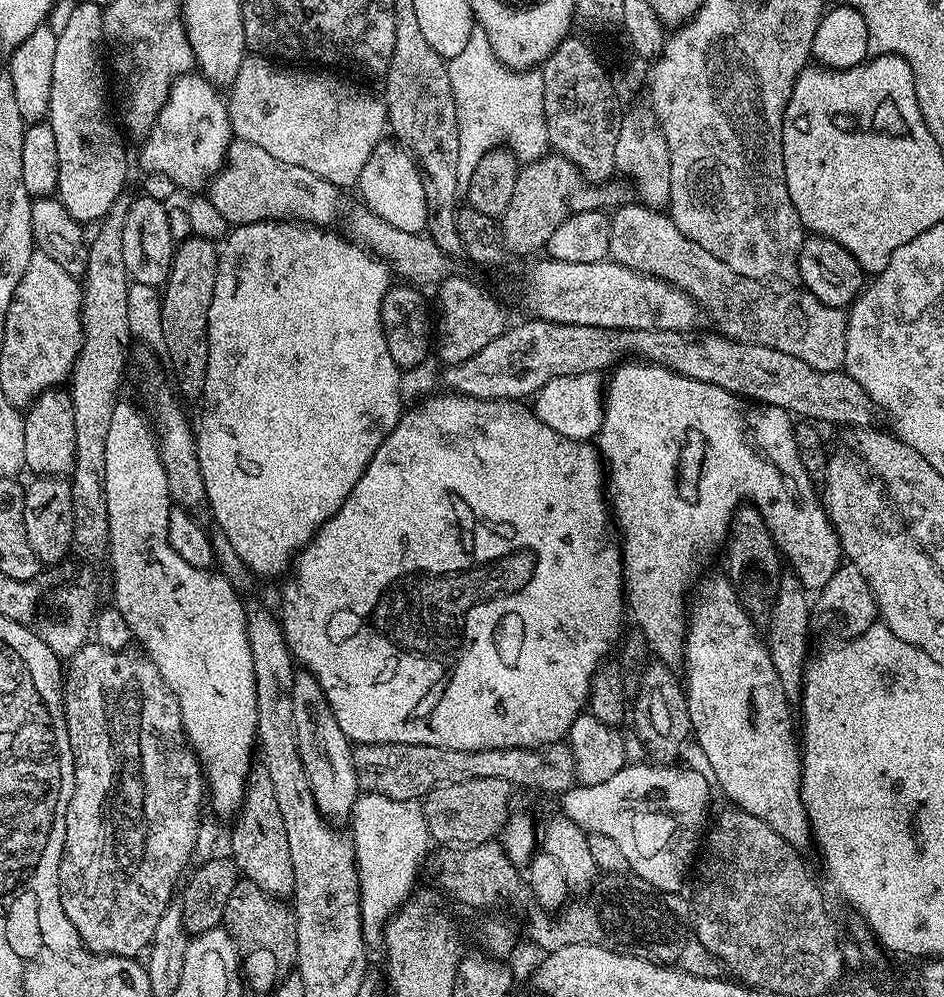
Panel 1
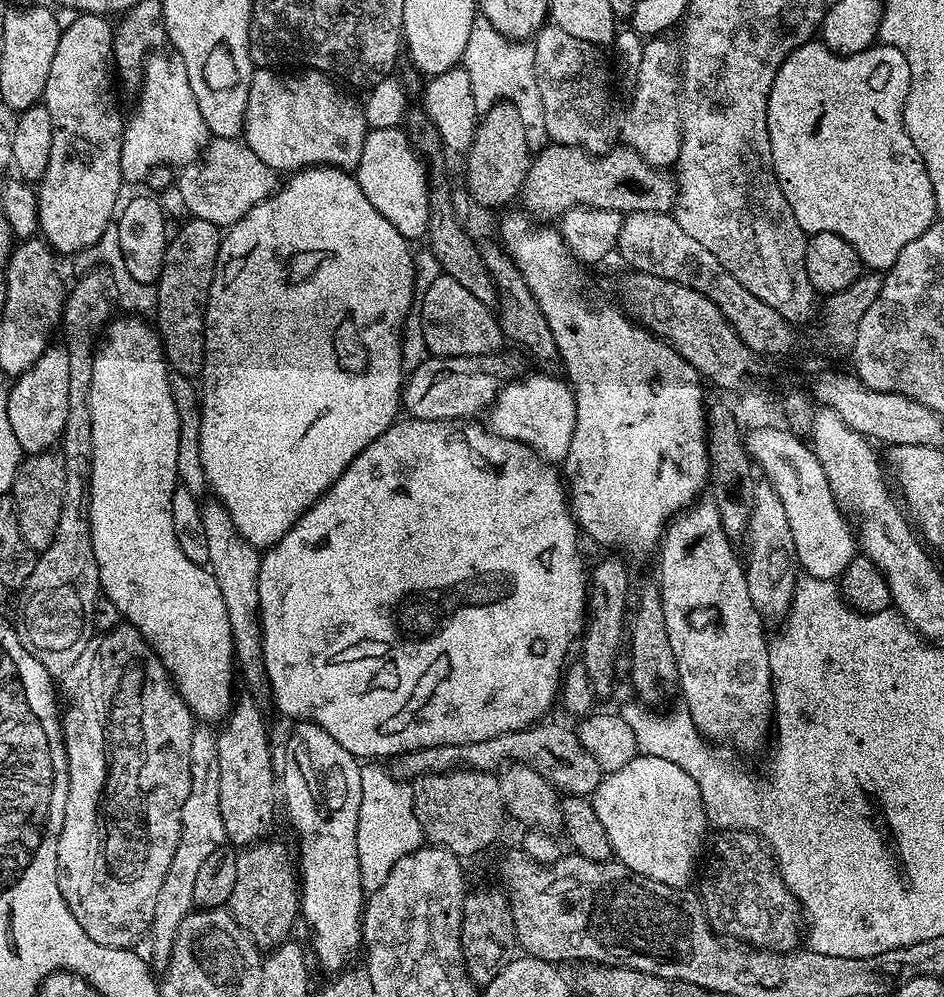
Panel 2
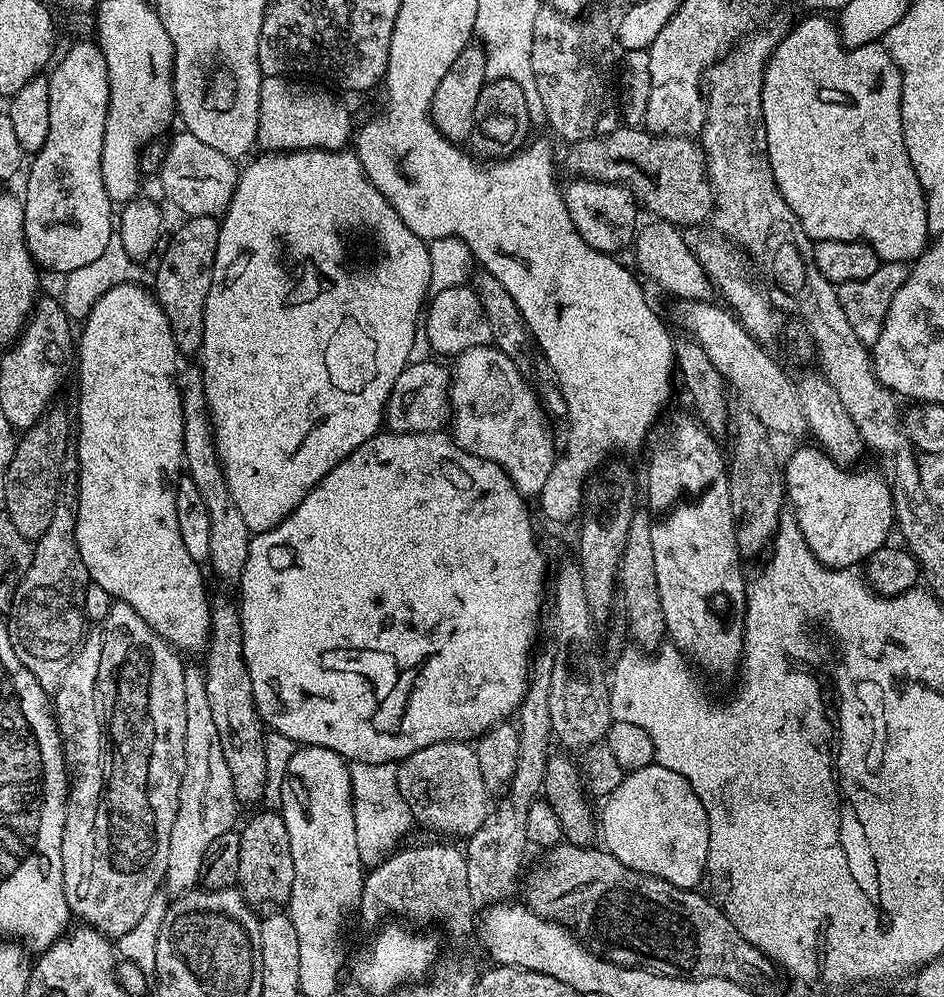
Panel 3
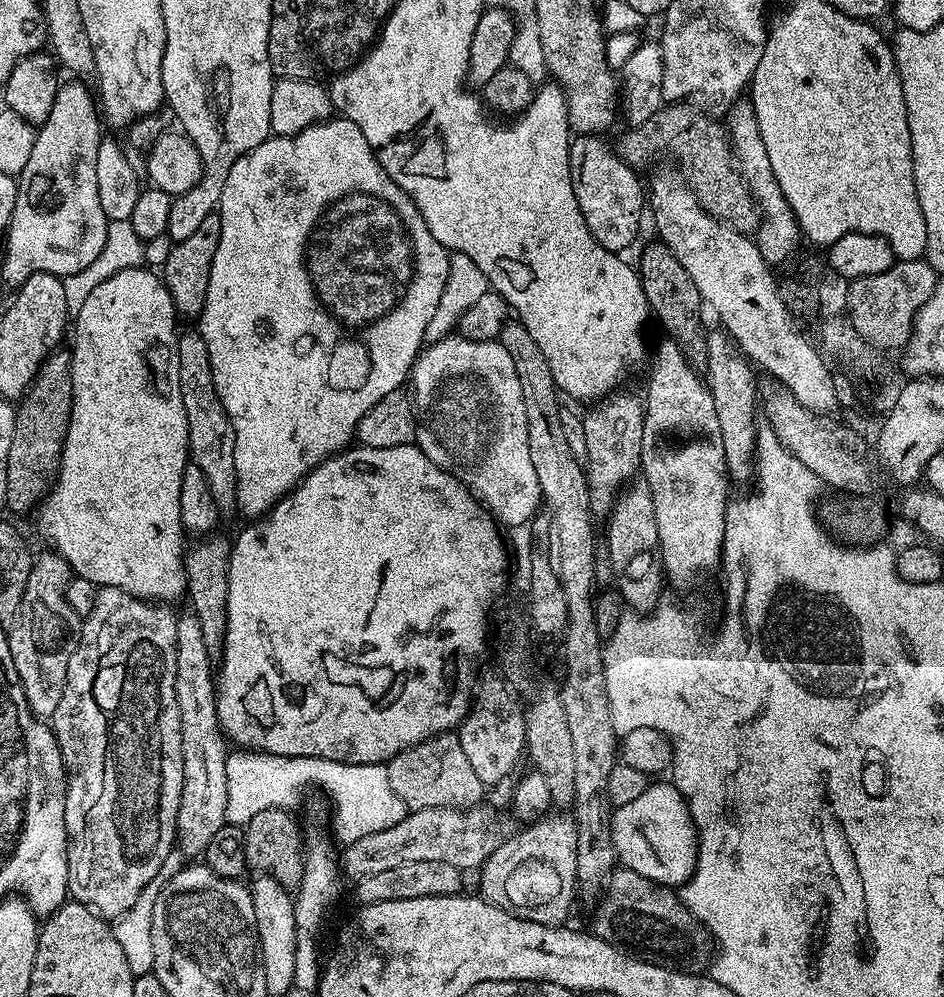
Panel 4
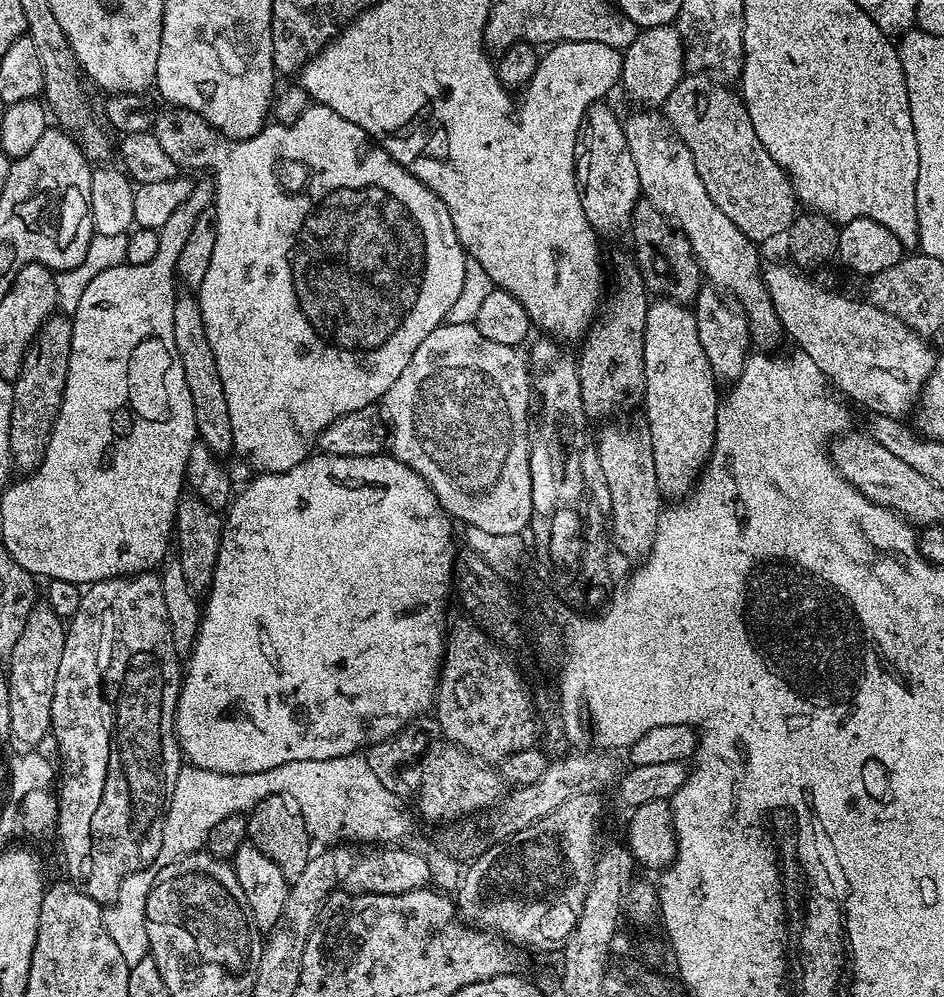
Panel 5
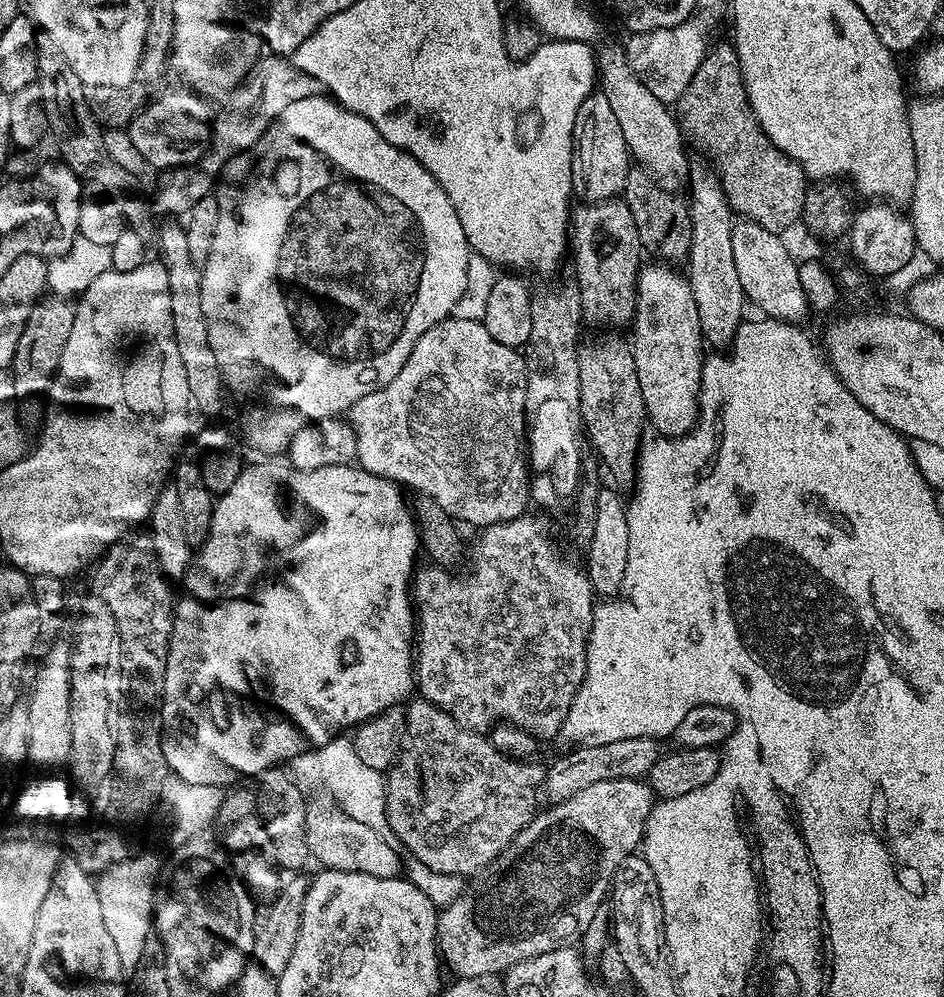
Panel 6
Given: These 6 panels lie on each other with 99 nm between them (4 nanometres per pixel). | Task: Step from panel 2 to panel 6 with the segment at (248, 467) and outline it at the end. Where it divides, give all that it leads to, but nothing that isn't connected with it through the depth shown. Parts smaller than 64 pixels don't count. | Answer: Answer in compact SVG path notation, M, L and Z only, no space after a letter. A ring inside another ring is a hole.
M177 88L156 97L145 105L128 124L126 131L130 134L131 144L140 154L149 167L156 167L156 170L167 170L169 168L193 167L197 165L211 147L211 121L212 116L209 112L209 104L199 93L191 89ZM307 96L306 98L298 98L298 102L290 102L290 106L286 106L286 110L282 110L280 117L268 127L266 134L256 144L254 155L256 155L256 165L253 168L251 155L237 154L228 161L222 173L223 179L228 179L228 184L222 185L220 192L218 188L216 201L221 214L218 218L218 231L214 233L212 252L206 258L200 274L202 278L202 311L206 313L206 334L210 334L210 350L214 350L214 358L218 358L218 370L224 375L225 385L231 391L233 388L236 392L248 392L251 388L257 388L261 398L264 399L264 405L261 408L250 409L248 417L244 420L244 436L248 439L249 446L257 448L260 452L265 452L268 455L265 457L276 458L279 457L276 456L279 452L280 455L287 453L294 434L298 434L298 430L302 430L302 426L306 426L314 420L331 420L347 413L354 406L354 402L358 402L358 398L366 398L366 394L374 394L374 390L382 390L392 381L394 374L398 374L398 370L402 370L402 366L406 366L406 358L410 358L410 350L414 350L418 338L422 338L422 334L426 334L426 330L430 330L435 324L449 319L452 316L454 306L458 306L458 298L462 298L462 290L466 290L466 266L468 265L470 249L466 230L462 230L462 222L458 222L458 214L454 210L446 190L442 190L442 186L434 178L434 174L430 174L430 170L426 170L426 166L422 166L422 162L415 160L409 152L386 142L386 138L382 138L382 134L378 134L376 127L366 118L354 114L348 108L343 108L338 101L333 100L330 96Z

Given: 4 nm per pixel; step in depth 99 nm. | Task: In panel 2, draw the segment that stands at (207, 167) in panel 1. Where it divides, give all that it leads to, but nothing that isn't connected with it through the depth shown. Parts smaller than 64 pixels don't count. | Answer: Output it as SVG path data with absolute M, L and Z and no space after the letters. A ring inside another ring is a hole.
M164 54L149 55L148 62L144 65L144 83L138 89L140 101L137 102L132 117L130 115L127 117L124 134L120 138L122 142L120 178L127 183L129 180L130 183L139 185L154 166L191 164L203 153L204 145L210 139L208 127L202 118L202 110L198 110L198 102L194 102L194 90L190 90L190 82L182 58L175 54L160 55Z

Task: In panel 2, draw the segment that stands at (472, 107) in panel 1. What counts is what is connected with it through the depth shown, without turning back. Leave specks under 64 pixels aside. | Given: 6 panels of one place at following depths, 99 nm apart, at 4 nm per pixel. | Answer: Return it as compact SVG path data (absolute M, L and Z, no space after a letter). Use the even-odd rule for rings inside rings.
M477 15L474 26L470 26L470 39L464 47L462 67L469 72L474 102L480 114L487 112L494 104L513 104L522 116L522 126L526 126L529 149L539 150L549 143L546 118L542 114L542 94L538 94L538 82L534 74L534 50L531 43L503 36L494 30L484 15Z

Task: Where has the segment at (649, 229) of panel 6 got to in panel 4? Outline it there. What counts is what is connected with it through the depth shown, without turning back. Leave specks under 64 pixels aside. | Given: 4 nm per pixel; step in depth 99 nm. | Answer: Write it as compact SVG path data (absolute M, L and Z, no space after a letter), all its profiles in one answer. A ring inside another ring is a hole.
M663 242L648 244L640 256L638 271L642 290L646 294L648 311L653 317L660 319L667 337L684 351L693 366L704 366L708 363L708 332L704 328L704 320L700 317L702 301L698 294L698 286L686 274L686 266L674 258L674 254Z

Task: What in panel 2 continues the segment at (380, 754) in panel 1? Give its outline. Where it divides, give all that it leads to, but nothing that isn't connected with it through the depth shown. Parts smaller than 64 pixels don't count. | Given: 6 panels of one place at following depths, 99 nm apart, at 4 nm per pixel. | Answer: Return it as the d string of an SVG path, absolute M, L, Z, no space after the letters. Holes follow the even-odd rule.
M537 722L530 728L498 734L498 738L486 738L486 742L439 744L422 750L404 752L398 758L399 779L411 782L418 776L427 776L429 772L442 774L443 772L454 772L463 767L475 772L495 773L505 764L525 764L538 774L542 774L542 778L550 781L552 787L564 796L591 797L602 779L598 762L594 762L590 750L586 750L586 746L582 746L582 742L571 727L568 729L564 724L548 723Z

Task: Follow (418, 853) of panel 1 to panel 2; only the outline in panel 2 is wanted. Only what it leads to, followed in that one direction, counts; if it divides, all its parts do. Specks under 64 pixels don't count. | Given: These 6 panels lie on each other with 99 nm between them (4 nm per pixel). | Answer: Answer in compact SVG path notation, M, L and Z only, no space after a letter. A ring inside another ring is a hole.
M368 762L361 767L362 803L359 806L358 858L360 885L371 894L386 882L390 870L397 862L423 847L425 834L413 810L411 785L403 784L393 773L383 768L383 763Z

